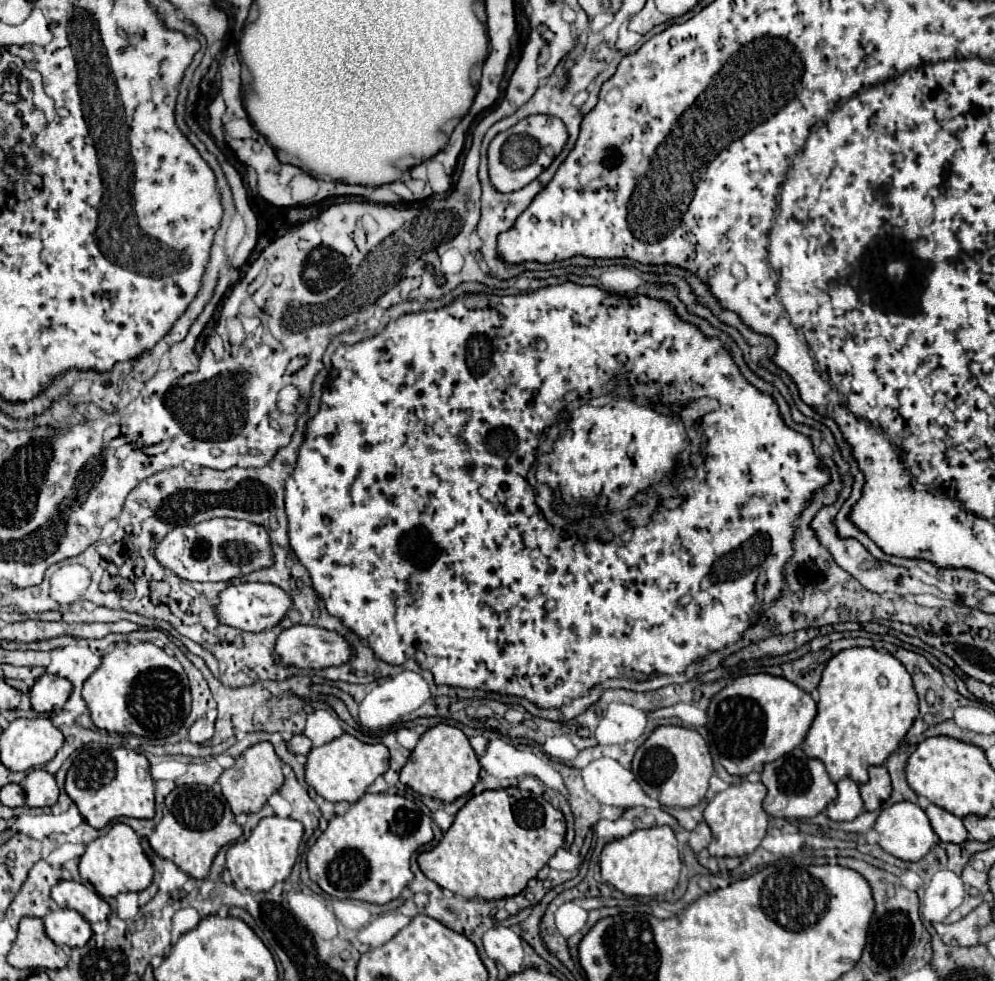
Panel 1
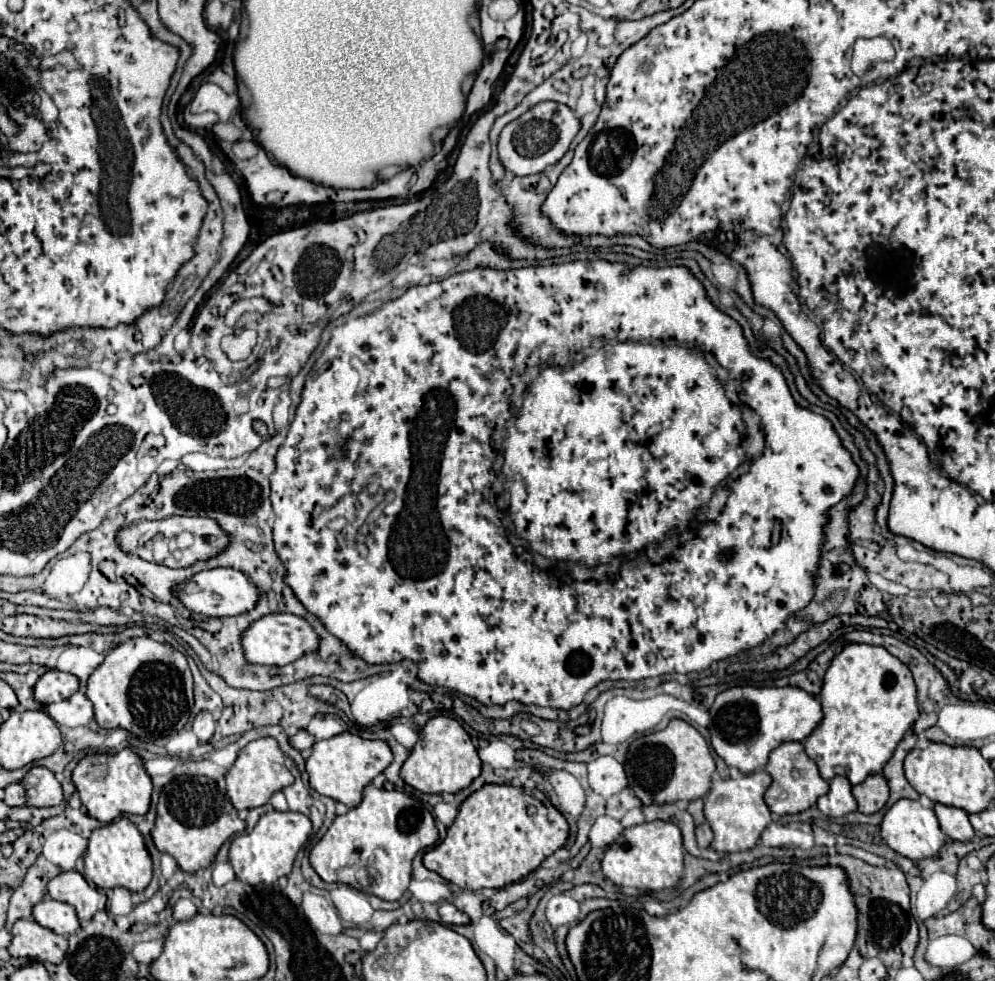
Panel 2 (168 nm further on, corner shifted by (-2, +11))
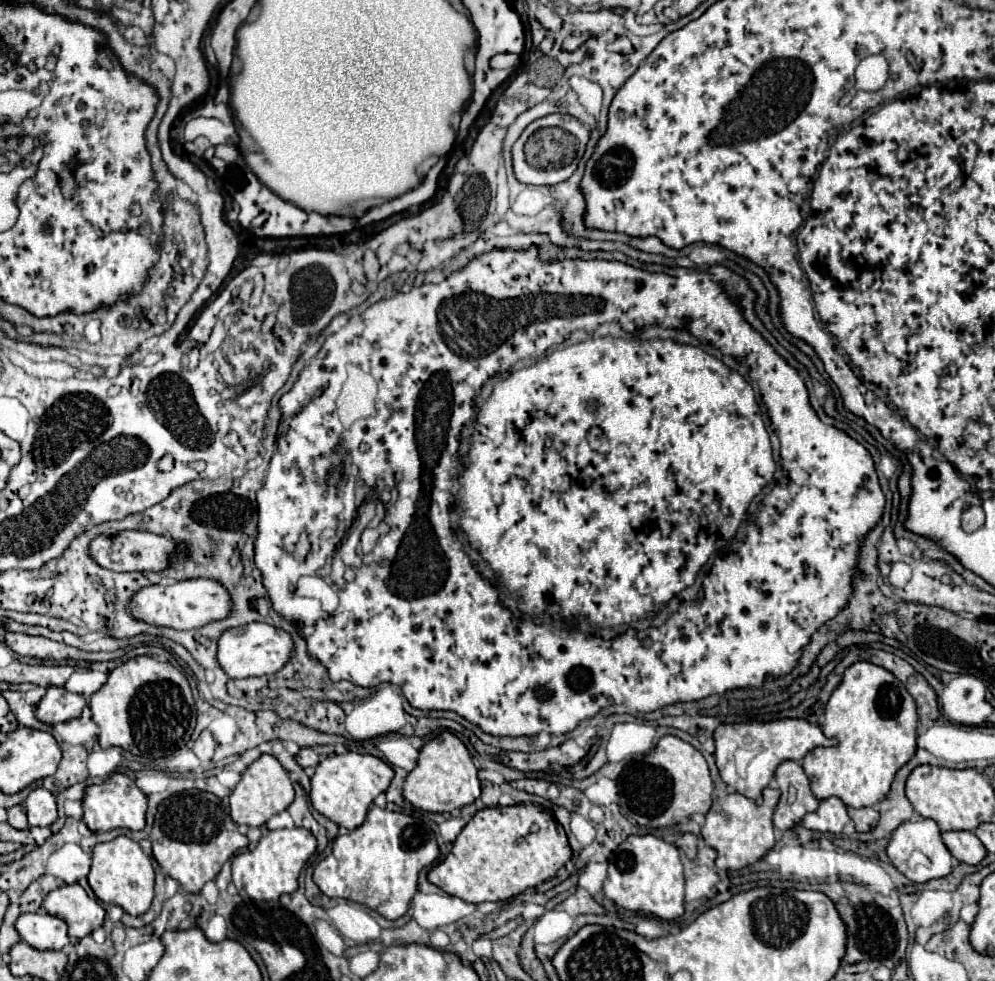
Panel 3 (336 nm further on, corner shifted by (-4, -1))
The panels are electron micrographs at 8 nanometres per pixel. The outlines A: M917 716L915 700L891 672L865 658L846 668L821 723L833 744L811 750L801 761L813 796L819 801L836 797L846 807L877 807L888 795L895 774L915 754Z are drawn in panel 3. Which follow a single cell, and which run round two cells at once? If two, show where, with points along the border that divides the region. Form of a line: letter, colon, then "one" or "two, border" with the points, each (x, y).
A: one

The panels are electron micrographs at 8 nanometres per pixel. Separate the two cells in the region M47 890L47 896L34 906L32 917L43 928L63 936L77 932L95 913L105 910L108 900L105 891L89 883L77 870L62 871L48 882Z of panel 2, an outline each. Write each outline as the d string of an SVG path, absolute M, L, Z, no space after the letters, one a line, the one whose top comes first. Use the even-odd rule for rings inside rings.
M70 870L70 872L62 871L59 875L55 876L55 878L48 882L47 890L48 897L73 906L77 912L80 923L82 924L85 924L93 918L95 913L105 910L108 900L105 891L102 891L102 889L89 883L84 875L81 875L77 870Z
M48 896L34 906L32 917L43 928L49 928L55 934L63 936L69 936L77 932L83 925L80 923L73 906L65 902L53 900L53 898Z

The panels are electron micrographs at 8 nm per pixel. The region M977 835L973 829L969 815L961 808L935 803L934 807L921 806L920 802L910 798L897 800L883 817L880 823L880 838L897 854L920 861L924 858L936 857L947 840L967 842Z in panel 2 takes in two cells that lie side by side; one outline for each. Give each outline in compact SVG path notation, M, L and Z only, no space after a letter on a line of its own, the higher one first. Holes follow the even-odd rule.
M900 798L887 810L880 823L880 838L897 854L911 861L936 857L947 841L946 834L939 827L934 807L921 806L920 802L910 798Z
M935 803L934 812L937 815L939 827L946 834L947 840L967 842L977 835L965 810Z

